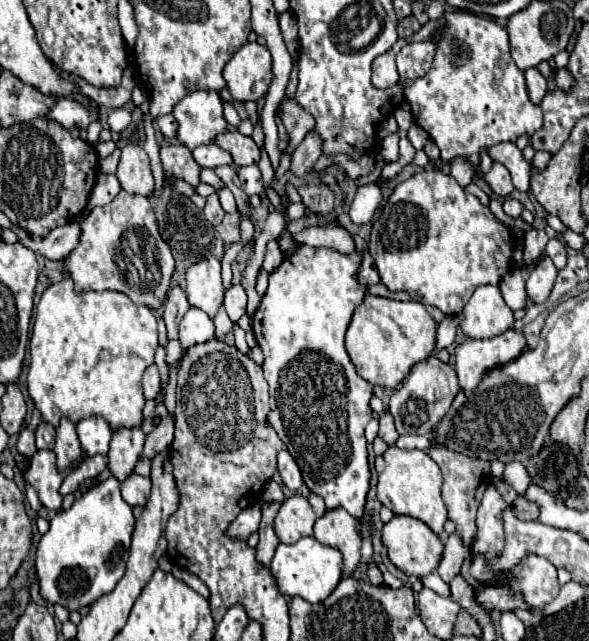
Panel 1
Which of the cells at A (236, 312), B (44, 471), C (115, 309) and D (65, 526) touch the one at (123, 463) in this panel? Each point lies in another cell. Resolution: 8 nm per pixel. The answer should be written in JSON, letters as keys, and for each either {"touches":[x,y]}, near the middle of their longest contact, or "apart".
{"A":"apart","B":"apart","C":{"touches":[127,427]},"D":{"touches":[116,477]}}

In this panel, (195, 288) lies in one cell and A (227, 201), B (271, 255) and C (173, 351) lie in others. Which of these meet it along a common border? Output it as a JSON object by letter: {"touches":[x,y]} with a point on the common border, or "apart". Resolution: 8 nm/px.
{"A":"apart","B":"apart","C":"apart"}

